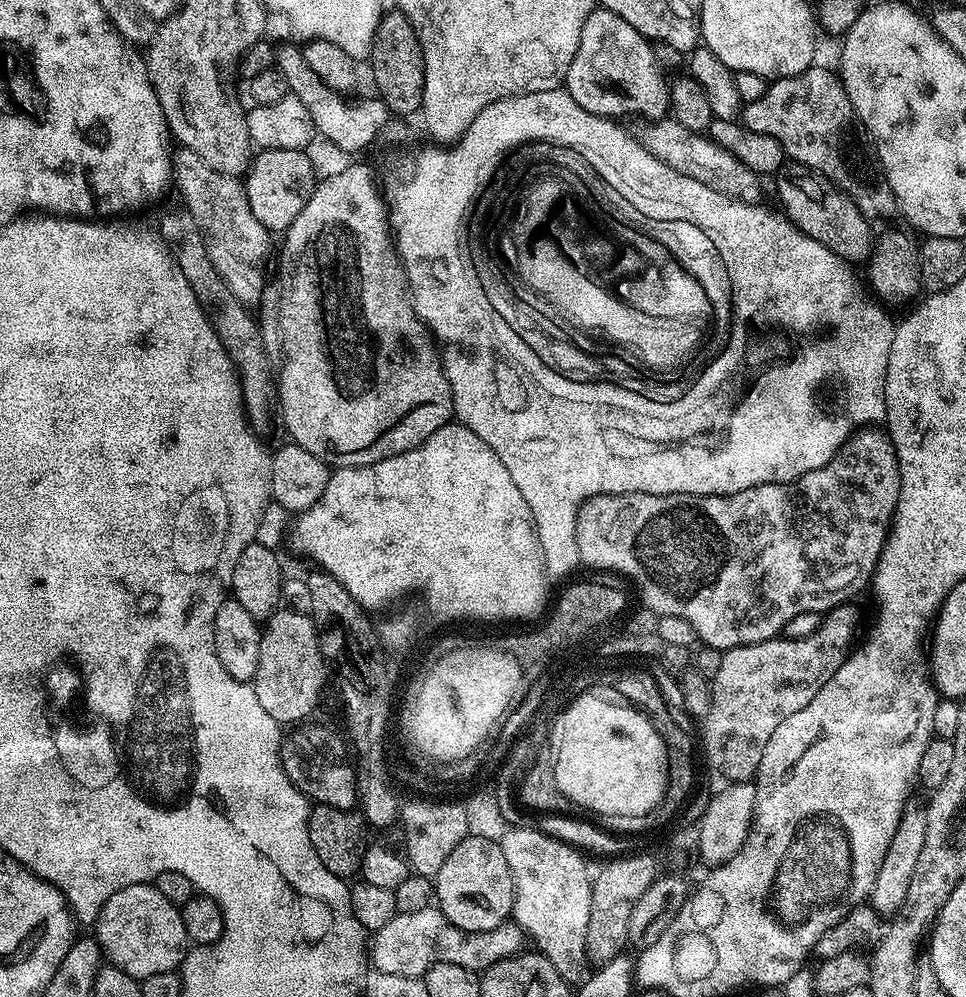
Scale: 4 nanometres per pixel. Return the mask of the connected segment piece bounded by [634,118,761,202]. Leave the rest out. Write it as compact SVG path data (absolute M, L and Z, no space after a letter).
M673 118L640 122L634 128L634 135L647 152L654 154L658 162L666 162L670 170L678 170L678 174L686 174L686 178L694 178L694 182L702 182L702 186L710 186L710 190L718 190L718 194L732 196L735 200L756 202L761 199L761 181L756 173L742 166L742 162L738 162L730 150L722 150L722 146L715 144L711 136L703 132L691 132Z

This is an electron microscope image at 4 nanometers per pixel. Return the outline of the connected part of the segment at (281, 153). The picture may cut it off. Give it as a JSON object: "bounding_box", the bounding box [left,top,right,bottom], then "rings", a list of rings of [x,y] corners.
{"bounding_box":[243,150,318,234],"rings":[[[270,150],[257,151],[252,163],[247,165],[246,179],[243,181],[246,198],[250,202],[250,210],[254,210],[254,218],[266,226],[273,234],[283,234],[302,214],[302,206],[310,202],[310,194],[314,194],[318,183],[316,168],[312,165],[309,153],[304,150]]]}

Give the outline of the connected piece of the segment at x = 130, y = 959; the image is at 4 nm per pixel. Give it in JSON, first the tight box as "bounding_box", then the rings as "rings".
{"bounding_box":[94,883,190,981],"rings":[[[151,883],[131,884],[118,890],[118,894],[110,894],[106,906],[102,906],[98,914],[94,931],[94,939],[107,963],[138,981],[150,978],[150,974],[177,971],[190,948],[180,908],[158,894]]]}

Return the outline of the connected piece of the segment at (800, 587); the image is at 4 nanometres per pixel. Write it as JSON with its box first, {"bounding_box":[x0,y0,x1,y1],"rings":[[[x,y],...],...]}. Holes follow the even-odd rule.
{"bounding_box":[576,426,900,650],"rings":[[[864,426],[859,430],[853,431],[847,442],[844,443],[844,445],[840,447],[840,450],[834,454],[834,458],[830,458],[830,462],[826,462],[826,466],[818,466],[818,470],[810,470],[806,474],[802,474],[802,478],[792,480],[788,484],[763,484],[762,486],[754,486],[750,490],[742,490],[738,494],[730,494],[729,496],[691,496],[690,494],[638,494],[637,492],[614,494],[613,496],[590,496],[587,500],[584,501],[583,504],[580,505],[580,508],[576,512],[576,545],[578,546],[578,554],[580,555],[581,561],[588,563],[590,567],[595,565],[605,565],[608,568],[609,573],[616,574],[616,572],[621,572],[621,574],[624,575],[626,579],[633,580],[633,582],[636,583],[637,590],[640,591],[641,598],[644,599],[645,606],[648,607],[650,611],[656,612],[655,615],[657,617],[673,616],[674,618],[686,618],[686,622],[690,622],[690,626],[694,626],[694,630],[696,631],[696,639],[701,645],[710,648],[718,648],[721,650],[727,650],[729,648],[741,648],[747,644],[761,644],[767,640],[777,639],[777,637],[781,635],[783,627],[786,626],[786,622],[794,618],[796,614],[806,614],[807,612],[817,612],[819,614],[823,614],[825,612],[829,612],[831,608],[838,607],[839,604],[851,601],[853,599],[852,595],[854,595],[856,592],[856,588],[852,584],[858,583],[859,580],[867,581],[869,577],[871,577],[872,573],[876,571],[876,563],[878,562],[878,558],[884,549],[884,540],[886,537],[888,537],[888,530],[892,526],[892,515],[896,509],[899,493],[900,467],[898,466],[896,451],[892,445],[892,437],[888,435],[887,431],[885,431],[883,427]],[[712,546],[716,546],[716,550],[722,550],[722,548],[736,548],[736,552],[732,554],[732,558],[726,562],[726,564],[734,564],[734,566],[728,566],[728,568],[724,570],[724,574],[722,574],[720,582],[716,582],[716,584],[712,584],[712,576],[716,576],[716,574],[712,572],[712,568],[718,568],[718,564],[722,564],[722,552],[718,552],[718,556],[716,556],[716,550],[712,550]],[[692,566],[712,566],[712,568],[710,568],[710,570],[706,570],[706,572],[696,572],[696,574],[706,574],[706,578],[710,580],[710,586],[706,586],[706,580],[704,580],[704,576],[696,576],[696,580],[692,580]],[[734,572],[738,572],[738,580],[740,580],[740,588],[736,588],[736,594],[734,594],[734,590],[724,590],[726,586],[730,586],[730,578],[734,576]],[[720,592],[722,592],[722,600],[724,600],[724,598],[726,598],[726,600],[730,600],[730,598],[734,600],[734,598],[736,598],[736,602],[722,602],[722,604],[712,604],[712,600],[710,600],[710,598],[714,598],[714,602],[718,602],[718,600],[720,600]]]}

